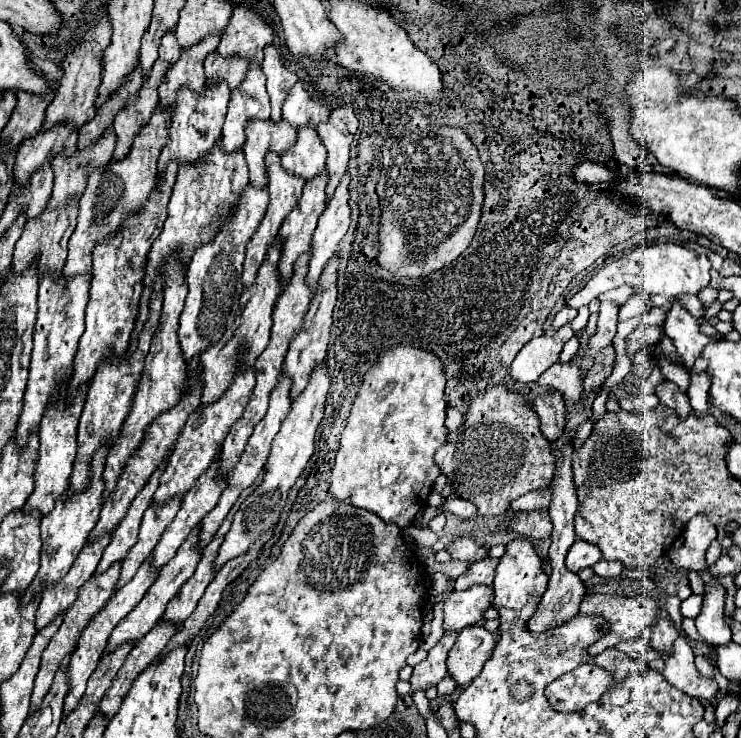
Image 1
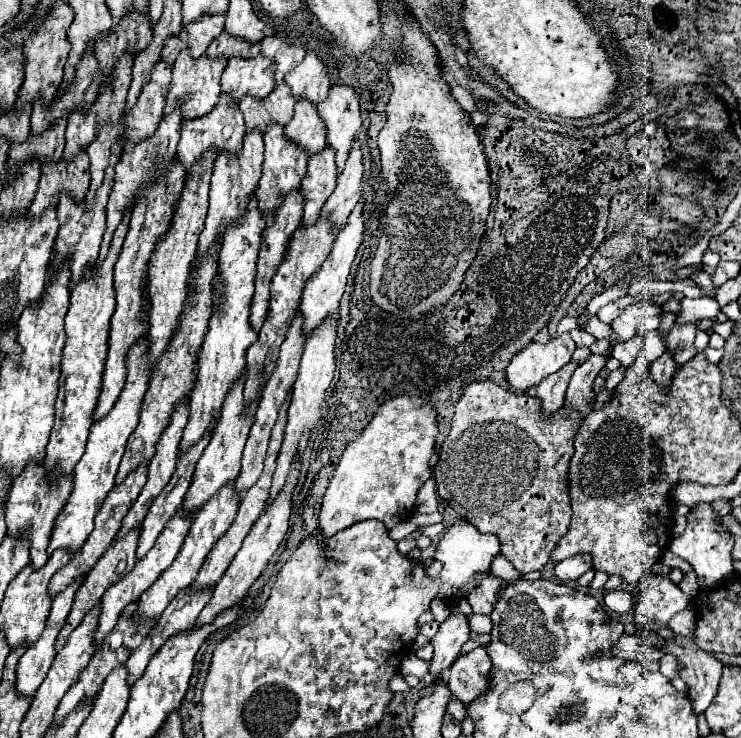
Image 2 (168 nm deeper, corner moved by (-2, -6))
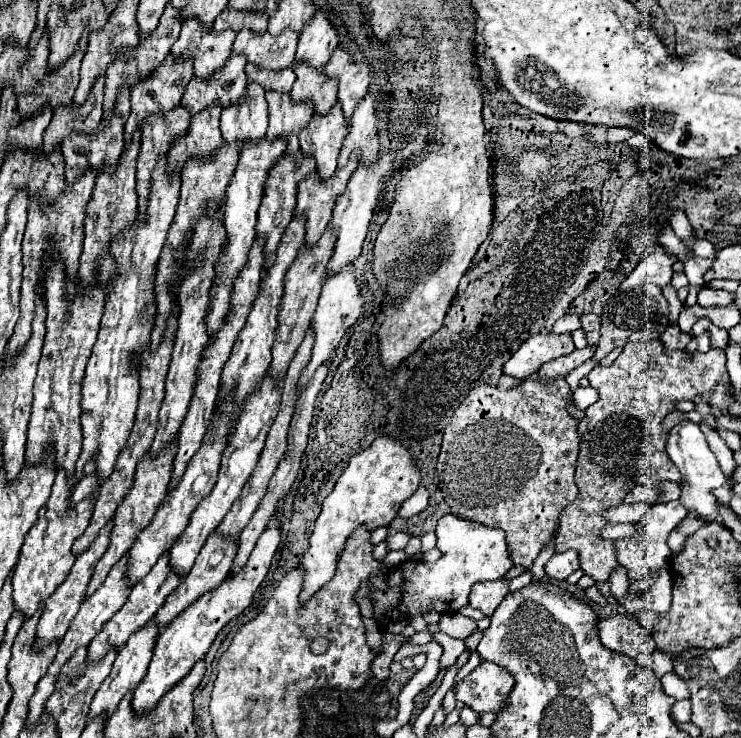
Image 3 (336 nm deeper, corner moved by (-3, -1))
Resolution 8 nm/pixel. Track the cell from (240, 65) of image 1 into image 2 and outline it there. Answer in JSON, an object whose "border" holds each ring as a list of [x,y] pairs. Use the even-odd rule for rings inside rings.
{"border":[[[225,30],[221,32],[221,36],[217,36],[217,40],[213,40],[213,44],[209,44],[205,56],[207,58],[231,58],[231,56],[243,56],[243,58],[251,58],[257,56],[261,50],[261,44],[249,44],[249,40],[241,40],[237,36],[229,36]]]}

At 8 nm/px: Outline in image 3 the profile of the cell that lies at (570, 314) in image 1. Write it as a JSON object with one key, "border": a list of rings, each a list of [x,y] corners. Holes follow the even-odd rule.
{"border":[[[566,313],[566,315],[562,315],[556,323],[554,323],[554,333],[572,333],[572,331],[576,331],[576,329],[580,329],[582,327],[582,323],[580,323],[580,317],[576,317],[576,315],[570,315],[570,313]]]}

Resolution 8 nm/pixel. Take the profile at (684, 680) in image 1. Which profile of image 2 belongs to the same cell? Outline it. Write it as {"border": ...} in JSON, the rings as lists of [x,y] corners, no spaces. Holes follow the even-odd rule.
{"border":[[[671,654],[663,656],[659,661],[659,671],[667,678],[677,678],[677,676],[679,676],[677,658]]]}

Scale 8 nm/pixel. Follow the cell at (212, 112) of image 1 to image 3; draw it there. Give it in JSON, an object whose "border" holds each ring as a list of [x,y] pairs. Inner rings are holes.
{"border":[[[188,19],[172,47],[172,55],[174,59],[192,59],[194,77],[206,81],[220,67],[224,67],[226,59],[230,57],[234,37],[234,31],[222,31],[214,35],[214,31],[210,31],[210,27],[202,27],[198,19]]]}

